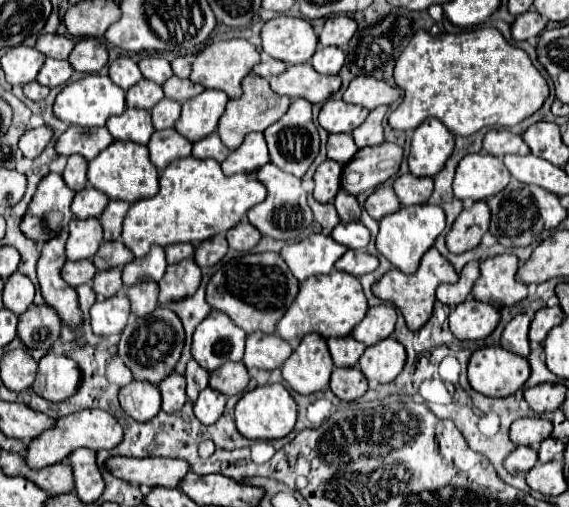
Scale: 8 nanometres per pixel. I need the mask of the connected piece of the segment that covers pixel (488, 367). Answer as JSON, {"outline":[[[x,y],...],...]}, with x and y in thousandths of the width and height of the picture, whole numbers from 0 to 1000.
{"outline":[[[884,684],[838,688],[824,708],[824,755],[856,783],[895,783],[930,748],[930,712]]]}

